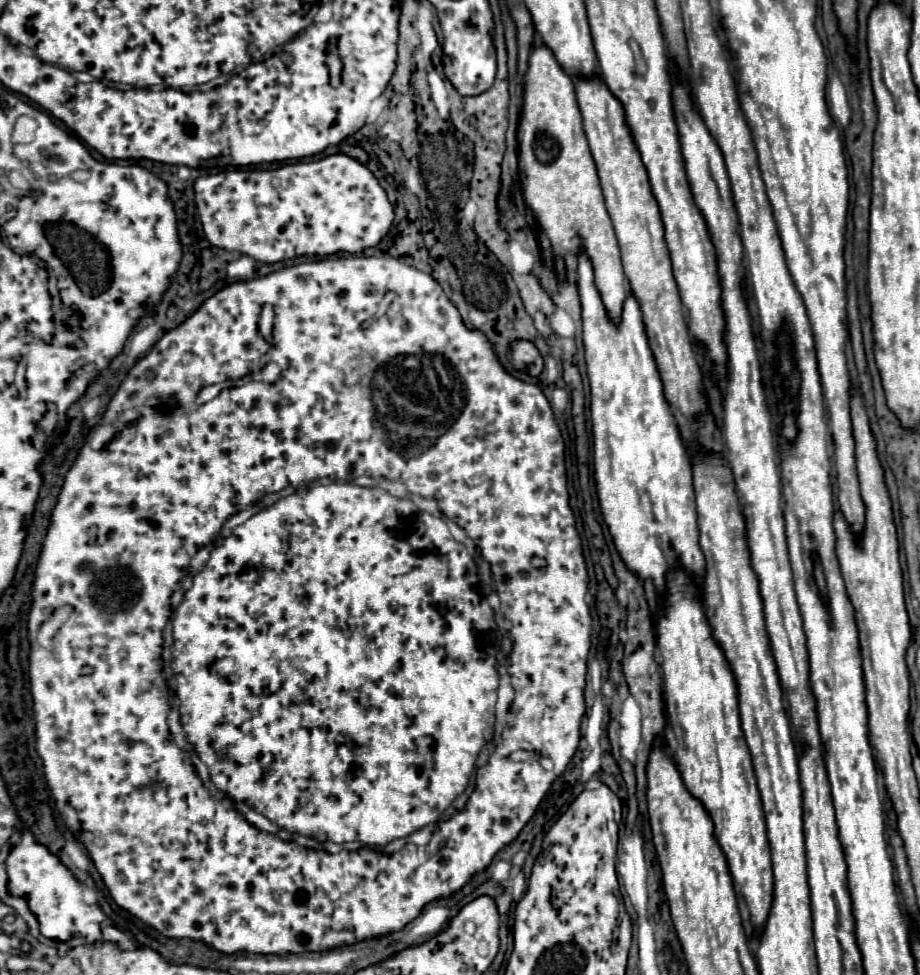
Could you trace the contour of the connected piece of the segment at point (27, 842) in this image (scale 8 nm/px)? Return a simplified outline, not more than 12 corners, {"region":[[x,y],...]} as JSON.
{"region":[[30,832],[6,856],[8,892],[40,934],[88,938],[108,924],[72,872]]}

